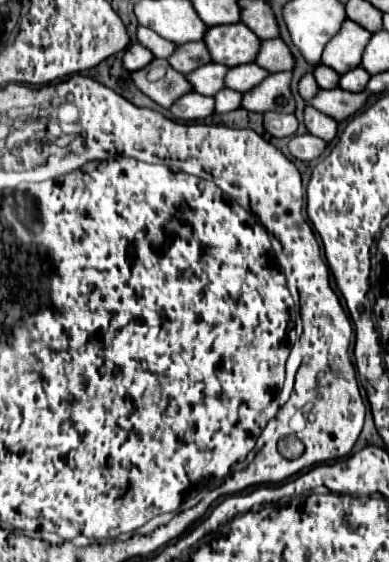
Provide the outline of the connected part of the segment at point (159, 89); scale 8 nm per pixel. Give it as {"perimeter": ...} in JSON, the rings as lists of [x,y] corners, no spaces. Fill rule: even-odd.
{"perimeter":[[[152,59],[144,69],[134,71],[134,73],[130,75],[130,79],[132,79],[132,83],[134,83],[146,97],[150,97],[150,99],[156,101],[160,107],[166,107],[166,109],[168,109],[176,99],[180,99],[182,93],[188,93],[188,91],[192,89],[190,83],[186,81],[186,77],[184,77],[182,73],[174,71],[164,59]],[[162,65],[166,65],[166,75],[160,77],[160,79],[156,79],[156,81],[150,81],[150,79],[148,79],[150,69],[162,67]]]}

